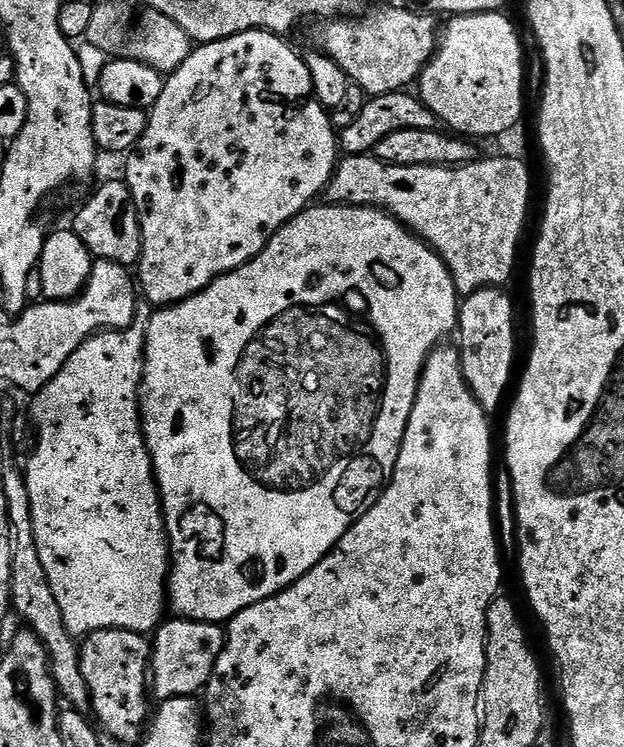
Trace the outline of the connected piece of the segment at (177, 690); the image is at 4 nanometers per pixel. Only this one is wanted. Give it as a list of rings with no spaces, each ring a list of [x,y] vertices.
[[[168,618],[155,629],[156,637],[151,637],[152,659],[150,661],[150,692],[157,701],[163,702],[182,698],[183,696],[195,697],[203,693],[208,687],[214,666],[224,649],[226,632],[221,625],[183,618]]]

